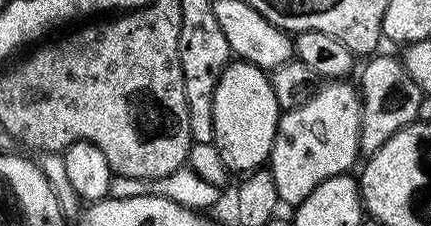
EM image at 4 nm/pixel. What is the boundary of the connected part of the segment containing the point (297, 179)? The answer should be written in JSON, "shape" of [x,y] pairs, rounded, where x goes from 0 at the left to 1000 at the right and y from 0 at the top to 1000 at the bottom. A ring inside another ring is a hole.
{"shape":[[[770,350],[745,372],[726,407],[717,447],[680,482],[657,487],[650,504],[645,580],[636,597],[636,650],[626,699],[626,743],[636,774],[636,827],[645,827],[645,863],[661,912],[684,916],[756,792],[787,765],[807,765],[835,668],[835,416],[824,372],[798,350]]]}

